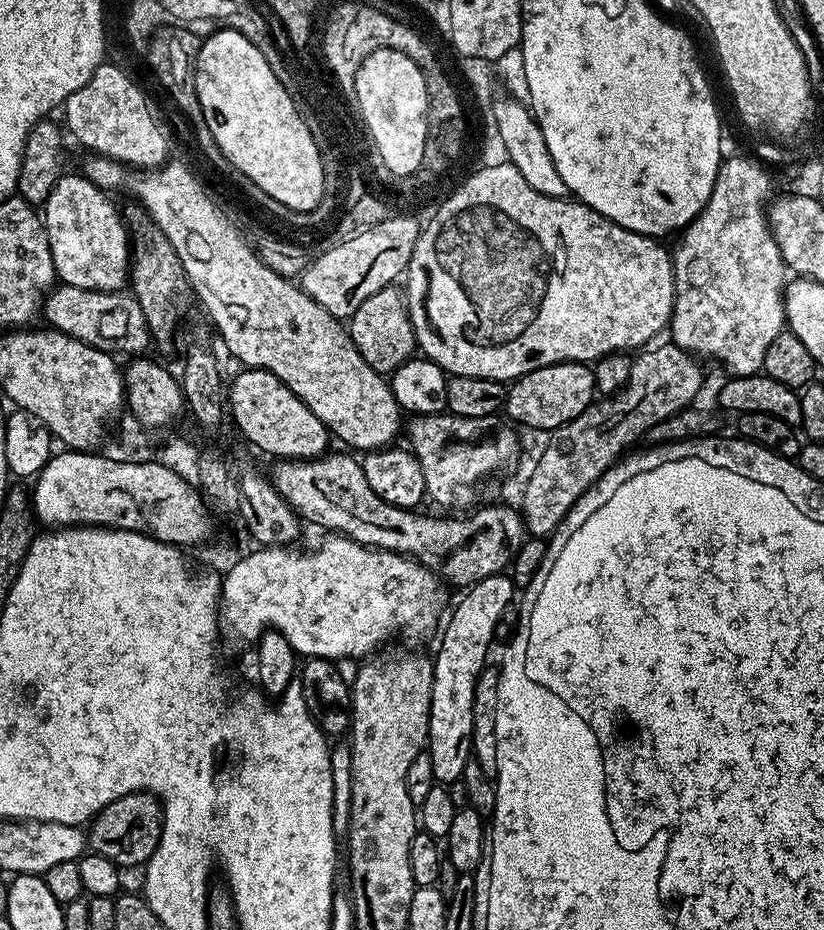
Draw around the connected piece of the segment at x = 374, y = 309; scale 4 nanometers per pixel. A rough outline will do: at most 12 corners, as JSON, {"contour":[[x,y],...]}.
{"contour":[[403,291],[370,294],[346,327],[381,374],[418,348]]}

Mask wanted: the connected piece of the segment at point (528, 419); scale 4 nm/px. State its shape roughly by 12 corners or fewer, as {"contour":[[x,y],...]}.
{"contour":[[587,363],[551,364],[507,389],[507,419],[555,430],[596,395]]}

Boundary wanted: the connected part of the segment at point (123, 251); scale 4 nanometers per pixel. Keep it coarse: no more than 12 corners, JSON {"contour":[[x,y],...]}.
{"contour":[[61,175],[42,206],[56,275],[82,290],[130,280],[113,197]]}

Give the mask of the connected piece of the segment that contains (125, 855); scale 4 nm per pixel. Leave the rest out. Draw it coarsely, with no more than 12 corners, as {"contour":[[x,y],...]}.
{"contour":[[126,794],[91,817],[88,848],[128,870],[147,865],[164,809]]}

